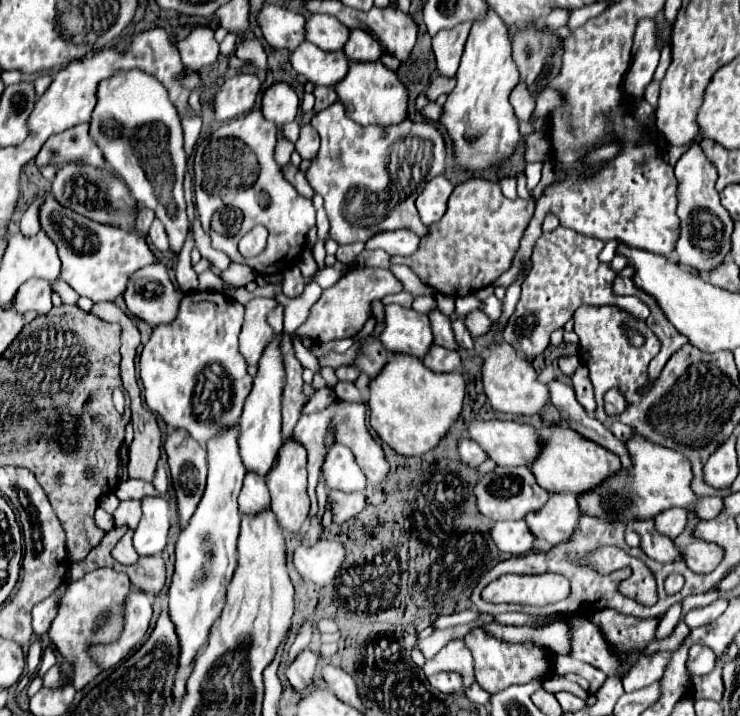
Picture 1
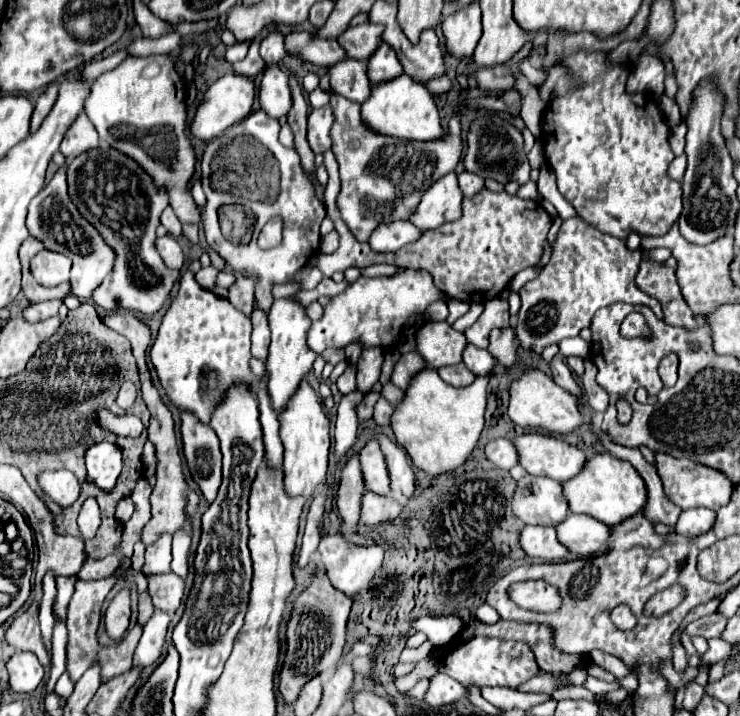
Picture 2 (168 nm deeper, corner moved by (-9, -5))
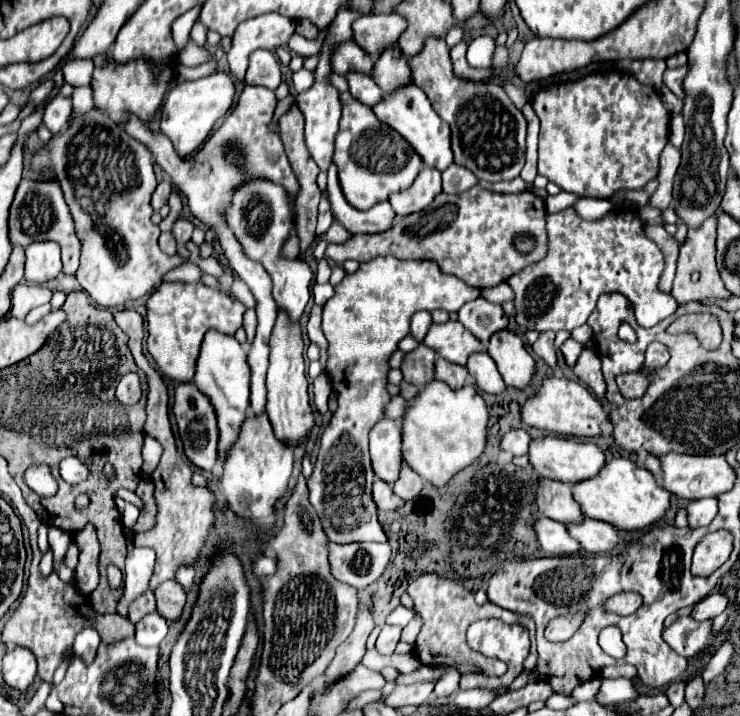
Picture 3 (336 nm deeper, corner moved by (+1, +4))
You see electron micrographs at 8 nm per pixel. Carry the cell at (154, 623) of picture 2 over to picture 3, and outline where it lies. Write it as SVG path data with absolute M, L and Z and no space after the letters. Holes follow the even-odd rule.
M156 611L140 619L140 623L136 623L136 643L144 647L158 647L160 641L166 637L166 633L168 633L168 623Z

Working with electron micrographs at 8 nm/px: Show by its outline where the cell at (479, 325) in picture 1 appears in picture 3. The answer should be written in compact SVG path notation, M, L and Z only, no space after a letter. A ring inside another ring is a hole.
M508 329L496 331L488 343L488 355L498 365L498 371L506 385L526 387L534 375L534 359L524 349L524 343L518 335Z

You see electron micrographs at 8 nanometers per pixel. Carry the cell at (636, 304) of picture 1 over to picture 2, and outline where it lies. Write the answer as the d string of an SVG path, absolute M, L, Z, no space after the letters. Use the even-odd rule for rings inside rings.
M582 218L564 220L554 242L550 262L538 278L526 282L520 288L522 308L518 314L518 324L514 328L520 346L540 354L550 344L578 336L582 328L590 326L598 308L614 302L644 304L656 314L656 318L662 320L664 314L660 302L642 292L634 282L640 260L642 248L630 250L624 238L608 236L598 228L586 224Z

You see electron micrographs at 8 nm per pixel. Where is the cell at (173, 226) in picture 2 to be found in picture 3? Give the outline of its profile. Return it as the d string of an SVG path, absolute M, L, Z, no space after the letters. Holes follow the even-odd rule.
M168 181L158 183L158 187L156 187L154 195L152 195L152 209L154 209L154 211L160 211L160 207L168 203L170 193L172 193L172 185L170 185Z

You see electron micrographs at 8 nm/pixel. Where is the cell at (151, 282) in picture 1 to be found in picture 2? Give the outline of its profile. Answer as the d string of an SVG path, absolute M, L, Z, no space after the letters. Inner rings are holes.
M100 144L70 162L68 192L78 212L86 216L116 254L112 272L92 292L92 300L108 312L120 308L142 314L158 312L180 276L178 270L164 264L156 250L156 228L162 210L168 206L166 190L156 186L152 176L134 158L108 144Z

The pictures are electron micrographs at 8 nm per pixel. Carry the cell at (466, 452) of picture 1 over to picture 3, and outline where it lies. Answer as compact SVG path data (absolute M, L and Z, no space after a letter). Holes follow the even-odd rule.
M512 429L500 439L500 449L510 451L512 455L526 455L528 443L530 443L530 435L524 429Z

